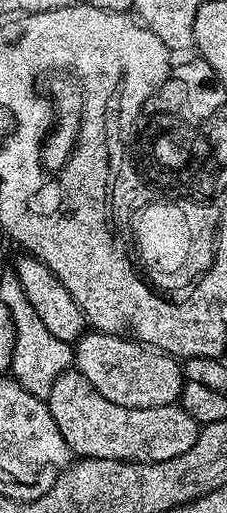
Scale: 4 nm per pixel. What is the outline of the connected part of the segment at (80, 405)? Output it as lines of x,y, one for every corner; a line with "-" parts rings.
83,383
80,386
79,393
64,395
63,413
55,413
57,427
76,458
161,463
185,455
185,451
197,443
201,426
184,411
182,404
152,409
117,407
117,403
109,403
105,395
97,395
92,385

